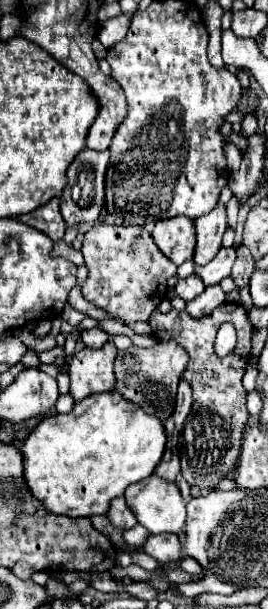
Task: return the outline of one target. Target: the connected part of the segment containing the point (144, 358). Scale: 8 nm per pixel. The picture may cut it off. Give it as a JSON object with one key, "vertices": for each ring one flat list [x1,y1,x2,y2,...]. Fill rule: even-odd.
{"vertices":[[159,340,151,348,137,348,131,346,123,352,117,352,115,360,115,392,119,392,129,402,143,408,147,414,157,416,159,420,167,420,175,410,175,394,177,382,189,362,187,350,175,344,173,340]]}

